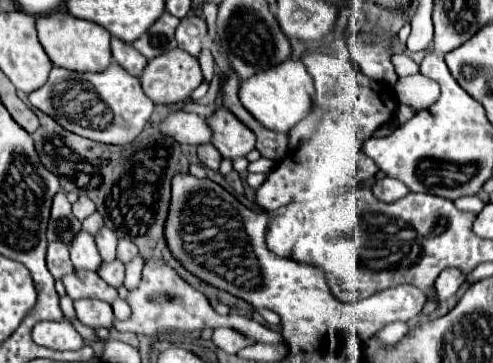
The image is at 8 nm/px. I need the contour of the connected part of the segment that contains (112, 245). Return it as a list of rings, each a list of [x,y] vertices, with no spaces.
[[[101,226],[97,236],[95,236],[95,244],[97,244],[97,250],[101,254],[101,258],[105,262],[111,262],[115,260],[115,250],[117,250],[117,236],[115,232],[111,232],[111,228],[107,226]]]

